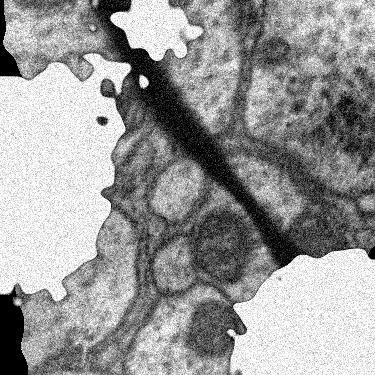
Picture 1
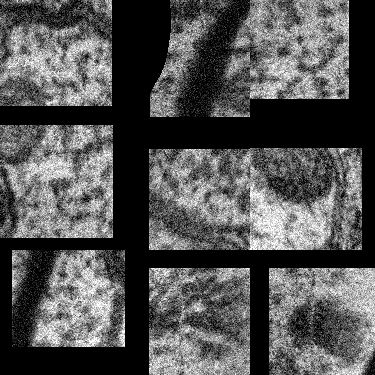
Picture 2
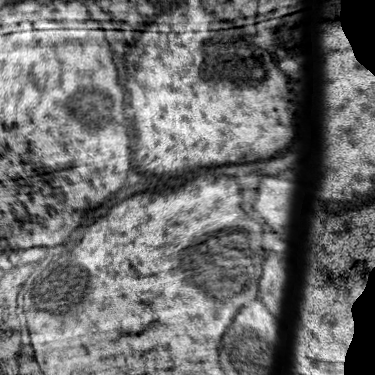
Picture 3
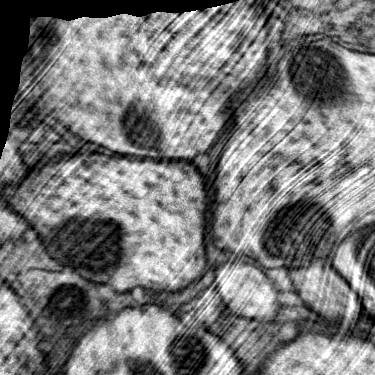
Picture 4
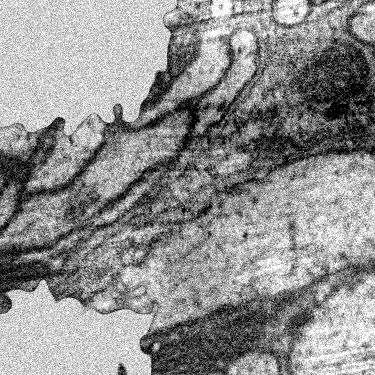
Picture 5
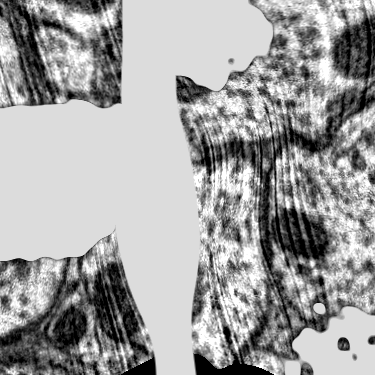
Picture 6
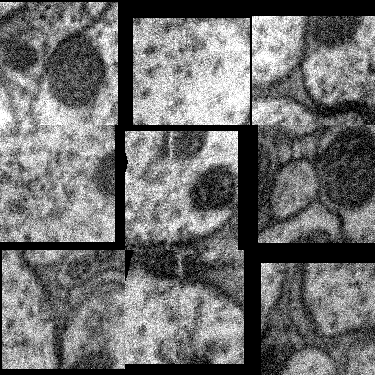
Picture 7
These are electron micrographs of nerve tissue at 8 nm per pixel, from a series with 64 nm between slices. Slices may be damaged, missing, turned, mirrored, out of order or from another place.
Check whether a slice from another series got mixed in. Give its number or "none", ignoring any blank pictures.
5

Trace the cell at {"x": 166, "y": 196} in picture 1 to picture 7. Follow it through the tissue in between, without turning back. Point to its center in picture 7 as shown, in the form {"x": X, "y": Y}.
{"x": 310, "y": 373}

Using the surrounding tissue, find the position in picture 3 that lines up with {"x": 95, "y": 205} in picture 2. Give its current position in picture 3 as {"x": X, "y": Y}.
{"x": 134, "y": 339}

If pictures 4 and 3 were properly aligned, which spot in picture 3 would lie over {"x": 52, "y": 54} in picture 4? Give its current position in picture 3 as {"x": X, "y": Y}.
{"x": 28, "y": 4}

